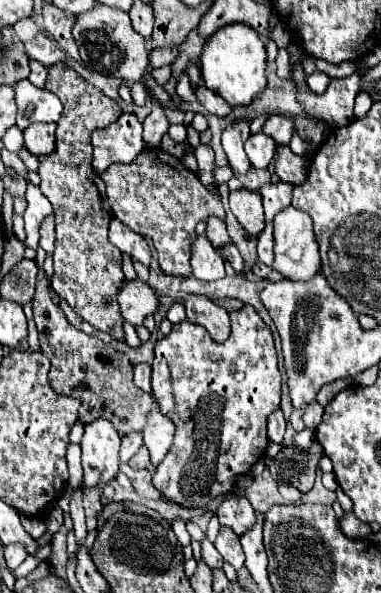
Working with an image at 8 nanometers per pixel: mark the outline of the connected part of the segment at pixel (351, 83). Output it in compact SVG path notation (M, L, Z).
M288 45L290 53L290 63L296 65L292 67L294 71L294 81L296 81L296 101L302 105L306 115L328 123L330 127L344 127L354 119L352 109L354 109L354 99L358 93L358 83L364 71L356 71L350 77L344 79L330 79L328 89L322 95L316 95L308 89L304 71L300 65L300 49L296 45Z

